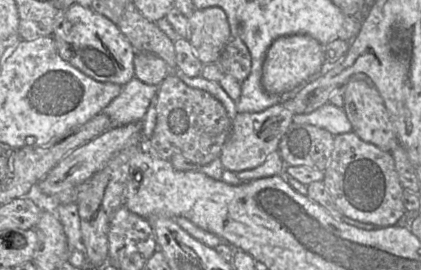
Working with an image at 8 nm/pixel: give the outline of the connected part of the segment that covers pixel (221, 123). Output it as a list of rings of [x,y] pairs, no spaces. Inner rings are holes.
[[[171,69],[157,89],[155,128],[145,148],[162,160],[181,155],[190,163],[207,165],[220,157],[231,128],[232,120],[219,100],[204,90],[189,87]]]

